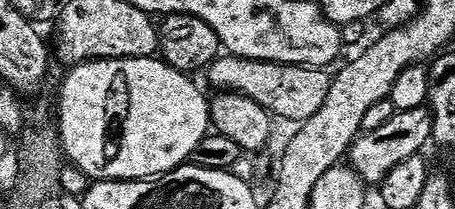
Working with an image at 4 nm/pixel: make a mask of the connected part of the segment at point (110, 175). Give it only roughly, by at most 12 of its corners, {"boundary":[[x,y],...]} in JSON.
{"boundary":[[154,57],[62,78],[66,160],[95,181],[190,162],[211,103]]}

